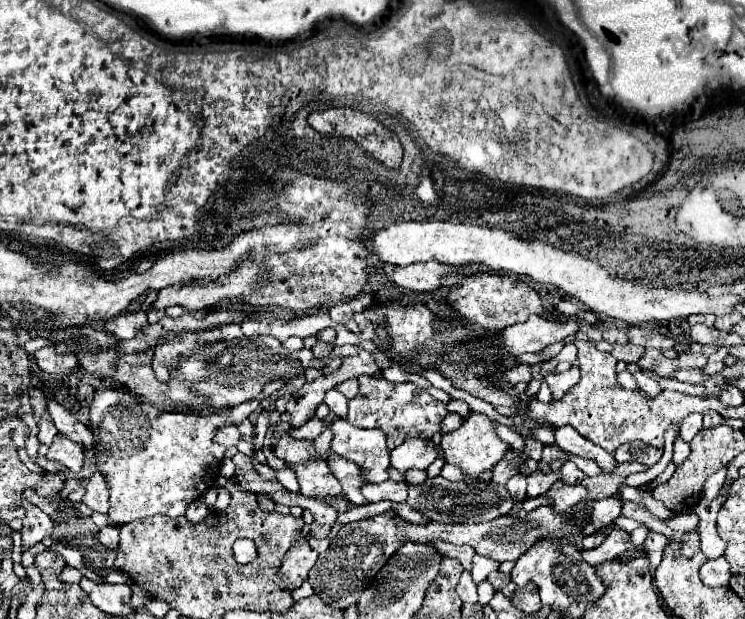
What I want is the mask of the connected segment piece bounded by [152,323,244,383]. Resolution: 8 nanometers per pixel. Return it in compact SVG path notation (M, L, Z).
M228 323L228 325L216 325L206 331L184 331L184 333L166 333L156 349L154 349L154 359L152 359L152 369L156 373L158 381L168 381L172 369L178 367L182 359L188 359L196 351L210 347L220 341L234 341L242 339L242 329L240 323Z

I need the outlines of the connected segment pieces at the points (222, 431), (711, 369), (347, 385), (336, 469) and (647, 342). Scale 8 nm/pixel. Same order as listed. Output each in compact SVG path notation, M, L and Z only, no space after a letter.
M224 425L218 429L218 433L214 435L214 441L224 445L224 447L234 447L234 443L238 443L242 439L240 431L236 429L236 425Z
M725 346L719 347L717 351L708 358L707 364L702 371L707 375L718 374L724 369L724 359L728 354L729 348Z
M348 379L348 381L340 383L336 389L338 389L346 399L354 399L354 397L358 395L359 382L356 381L356 379Z
M330 453L330 457L328 457L328 465L330 465L334 477L340 481L346 499L350 499L354 505L366 505L368 501L364 499L364 495L360 491L364 487L364 481L360 477L358 465L352 465L352 461L344 461L342 457L336 457L334 453Z
M630 327L628 337L630 337L630 343L634 343L634 345L654 347L654 349L660 349L660 351L674 347L674 339L670 339L668 335L662 335L658 331L650 331L646 327Z

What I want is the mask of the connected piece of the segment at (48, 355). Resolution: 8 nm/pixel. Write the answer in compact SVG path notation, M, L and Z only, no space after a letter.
M42 347L34 353L36 365L46 373L68 373L74 367L78 367L76 355L64 355L58 353L54 347Z

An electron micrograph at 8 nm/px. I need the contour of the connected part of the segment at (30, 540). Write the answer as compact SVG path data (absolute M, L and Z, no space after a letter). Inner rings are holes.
M24 501L22 507L26 511L26 515L22 519L22 549L26 551L26 549L34 547L38 541L42 541L44 537L52 536L54 521L50 515L40 511L30 501Z

